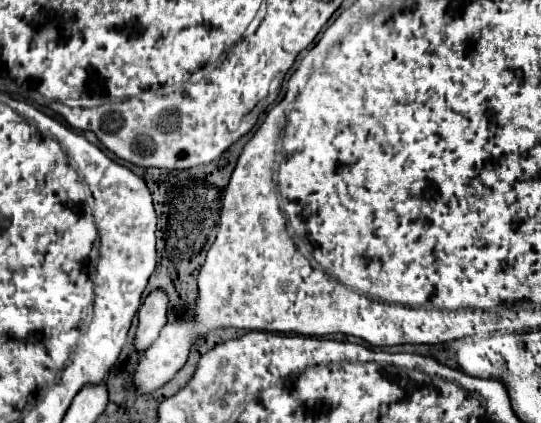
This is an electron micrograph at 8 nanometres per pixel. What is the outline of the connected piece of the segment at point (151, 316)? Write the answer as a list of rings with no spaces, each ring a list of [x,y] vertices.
[[[162,288],[152,290],[142,308],[138,310],[138,318],[140,318],[140,326],[136,332],[136,348],[138,350],[146,350],[150,348],[150,344],[158,338],[162,326],[166,324],[166,314],[168,314],[168,294]]]

